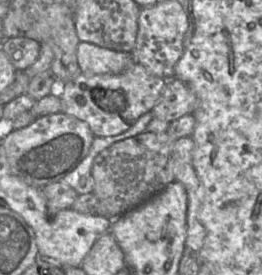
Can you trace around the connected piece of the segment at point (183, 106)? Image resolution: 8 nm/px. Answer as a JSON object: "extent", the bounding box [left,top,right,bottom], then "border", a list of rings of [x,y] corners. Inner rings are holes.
{"extent":[150,79,197,122],"border":[[[169,79],[161,98],[150,111],[154,118],[172,122],[184,115],[192,114],[197,105],[197,97],[187,84],[179,79]]]}

